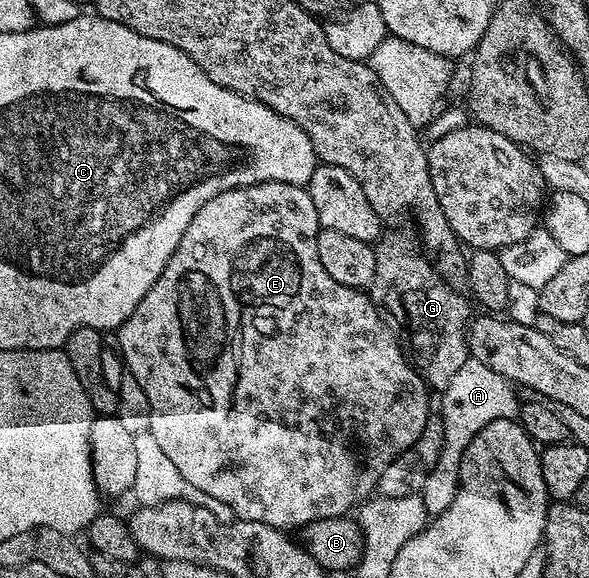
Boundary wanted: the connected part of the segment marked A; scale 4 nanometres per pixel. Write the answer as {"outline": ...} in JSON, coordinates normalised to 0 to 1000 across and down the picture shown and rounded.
{"outline":[[[798,618],[796,625],[766,651],[759,671],[747,683],[749,711],[745,721],[756,753],[745,782],[745,796],[739,810],[725,824],[725,837],[718,837],[713,858],[723,874],[728,893],[750,889],[759,879],[766,879],[766,865],[772,865],[776,839],[783,834],[783,798],[800,768],[800,761],[827,734],[834,734],[849,723],[876,725],[881,716],[879,676],[857,656],[847,651],[847,644],[834,644],[827,630]]]}

